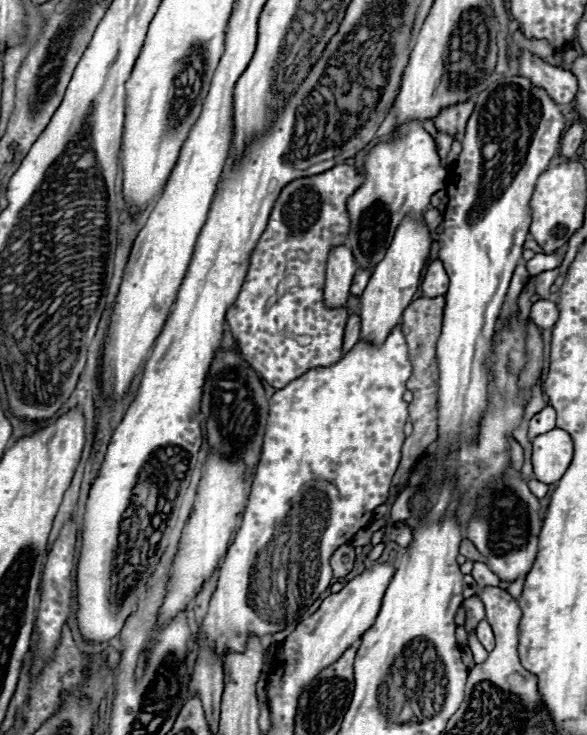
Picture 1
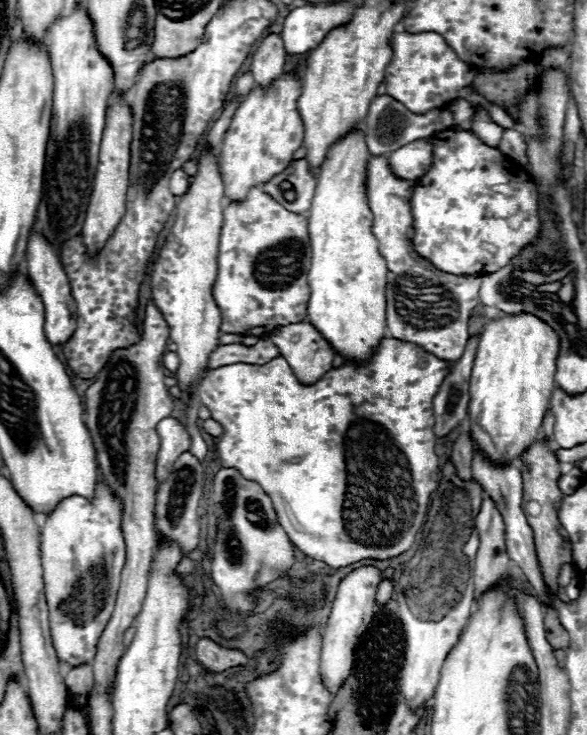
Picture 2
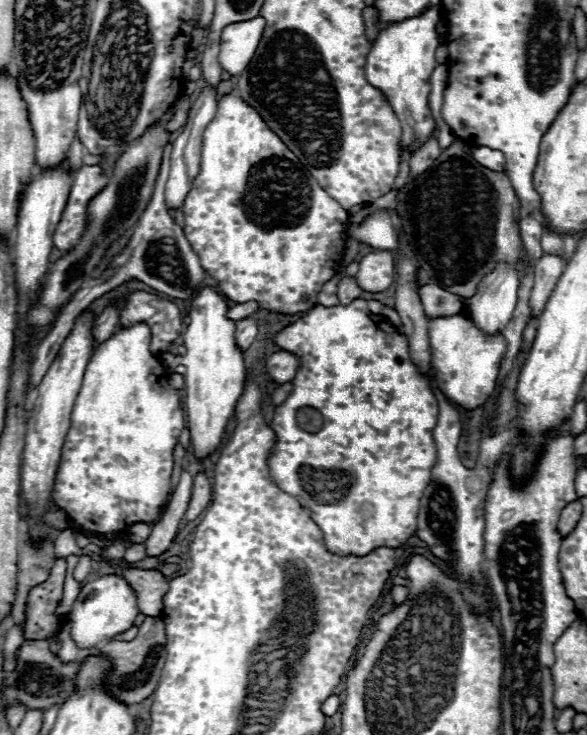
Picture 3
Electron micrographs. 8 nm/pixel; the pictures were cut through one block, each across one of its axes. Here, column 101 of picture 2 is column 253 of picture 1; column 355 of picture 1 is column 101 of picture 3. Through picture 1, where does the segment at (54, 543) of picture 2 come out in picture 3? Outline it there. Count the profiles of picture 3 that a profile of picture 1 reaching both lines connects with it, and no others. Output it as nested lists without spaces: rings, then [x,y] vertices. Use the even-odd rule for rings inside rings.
[[[136,324],[116,332],[92,354],[70,416],[70,430],[62,446],[62,460],[54,484],[54,502],[68,514],[74,526],[94,534],[126,534],[134,524],[152,524],[160,508],[168,506],[174,470],[174,446],[184,428],[180,394],[168,384],[168,372],[160,358],[148,350],[150,328]]]

